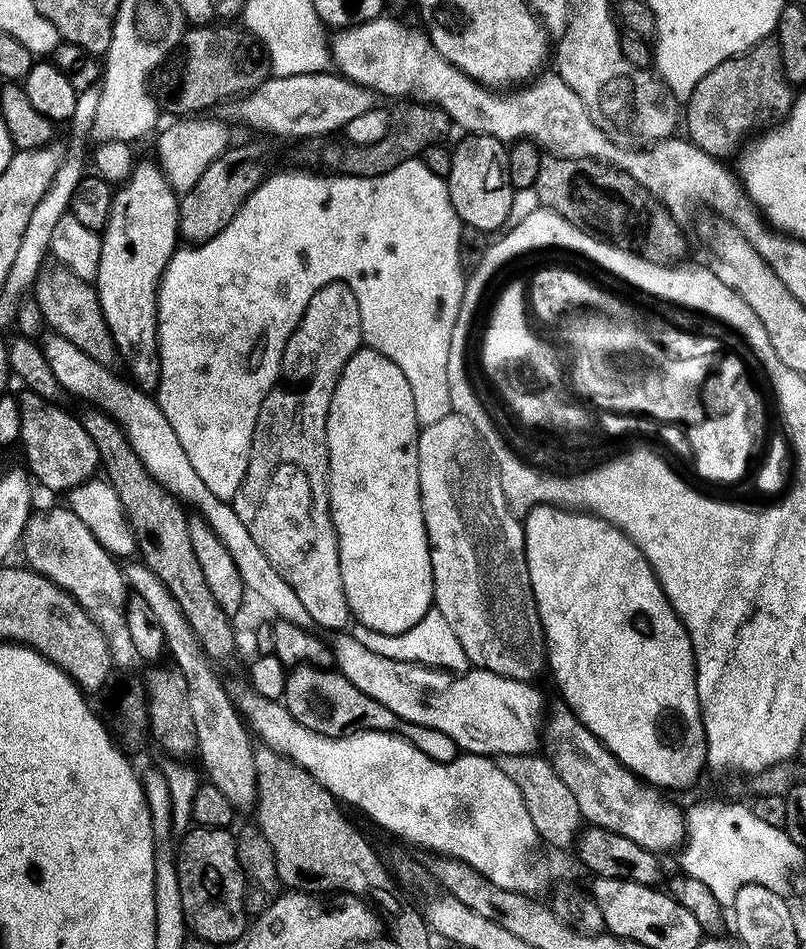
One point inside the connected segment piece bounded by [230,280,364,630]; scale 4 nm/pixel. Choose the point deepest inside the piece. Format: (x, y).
(283, 501)

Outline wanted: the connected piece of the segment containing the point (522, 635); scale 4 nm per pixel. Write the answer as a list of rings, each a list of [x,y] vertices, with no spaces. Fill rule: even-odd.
[[[453,412],[439,422],[423,425],[418,438],[418,478],[420,479],[420,501],[422,502],[422,518],[428,535],[428,549],[430,550],[430,566],[432,567],[432,599],[435,611],[450,622],[450,630],[458,634],[458,642],[462,642],[462,650],[466,650],[466,658],[472,668],[485,668],[499,676],[511,680],[535,681],[536,675],[546,668],[546,641],[540,615],[534,602],[534,590],[530,586],[530,570],[524,553],[524,526],[521,517],[512,511],[506,502],[506,494],[502,494],[502,482],[499,470],[490,455],[484,440],[476,432],[474,426],[466,418]]]

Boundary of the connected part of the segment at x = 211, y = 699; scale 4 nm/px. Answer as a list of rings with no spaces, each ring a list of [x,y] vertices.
[[[128,562],[123,565],[122,571],[124,574],[125,581],[127,582],[128,586],[137,594],[140,595],[140,597],[145,600],[148,605],[150,606],[150,610],[154,610],[154,614],[158,618],[158,626],[162,626],[162,634],[164,635],[164,643],[166,645],[167,653],[171,656],[173,656],[174,660],[173,663],[175,664],[175,667],[179,668],[180,673],[186,678],[186,688],[188,690],[188,693],[190,694],[190,711],[194,713],[194,730],[196,731],[196,752],[198,753],[198,757],[200,756],[200,764],[199,767],[202,769],[204,767],[204,772],[206,775],[207,783],[213,784],[219,790],[222,790],[222,793],[226,794],[226,797],[230,800],[230,802],[233,804],[234,808],[237,810],[243,810],[243,808],[251,809],[253,805],[255,805],[256,802],[256,748],[254,747],[254,740],[253,737],[250,735],[250,730],[248,726],[246,725],[246,722],[244,718],[240,715],[237,701],[234,699],[233,693],[232,696],[230,693],[227,692],[226,689],[224,689],[224,684],[222,681],[220,681],[220,676],[218,673],[215,672],[212,667],[214,667],[213,661],[209,659],[208,656],[205,655],[204,649],[200,647],[199,641],[196,637],[195,632],[193,632],[192,627],[190,626],[188,620],[184,617],[184,614],[182,610],[180,609],[179,604],[177,604],[176,600],[172,595],[170,594],[168,587],[165,586],[161,582],[157,576],[153,572],[148,569],[148,565],[143,562],[137,562],[137,564],[132,564],[136,562]]]

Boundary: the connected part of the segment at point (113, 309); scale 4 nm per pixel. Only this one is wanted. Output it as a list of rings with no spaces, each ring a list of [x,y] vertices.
[[[149,158],[141,162],[133,163],[132,173],[128,175],[127,180],[115,189],[112,198],[112,209],[110,210],[110,218],[107,226],[104,227],[103,233],[100,238],[100,261],[98,262],[98,274],[94,281],[94,287],[100,305],[102,306],[102,314],[106,318],[106,326],[110,330],[110,334],[116,343],[116,350],[119,359],[124,360],[124,364],[128,367],[131,383],[139,386],[144,390],[155,390],[160,386],[160,343],[158,342],[158,314],[156,313],[156,299],[160,293],[160,279],[164,277],[166,266],[170,262],[172,253],[178,247],[178,233],[180,231],[180,202],[178,193],[175,188],[170,186],[170,182],[164,176],[164,171],[160,169],[159,163],[155,159]]]

